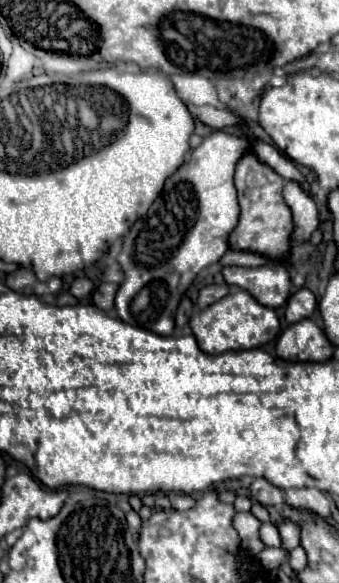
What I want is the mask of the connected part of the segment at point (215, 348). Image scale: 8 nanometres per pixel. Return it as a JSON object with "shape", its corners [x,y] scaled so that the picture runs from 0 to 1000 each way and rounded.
{"shape":[[[705,497],[652,511],[646,518],[611,525],[563,545],[563,566],[581,580],[581,590],[611,607],[652,607],[670,600],[735,600],[764,597],[823,573],[823,545],[805,528],[770,525],[735,501]]]}

